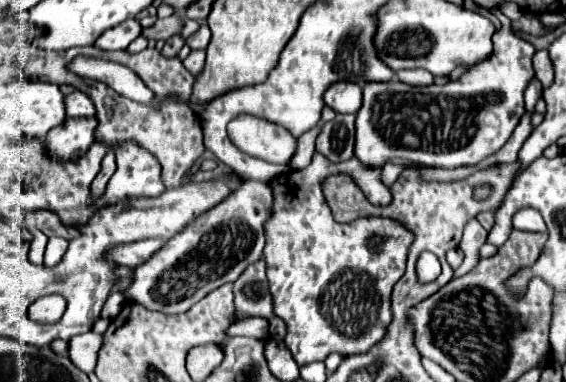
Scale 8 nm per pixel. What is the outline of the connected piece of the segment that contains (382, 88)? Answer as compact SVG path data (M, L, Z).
M502 17L500 21L502 27L492 37L494 55L488 61L472 67L456 81L428 87L412 87L398 79L386 83L366 83L362 87L362 107L356 113L356 159L372 169L378 169L390 161L454 169L460 165L476 165L496 153L508 141L526 111L524 89L534 77L532 55L536 51L528 41L512 33L508 19Z

